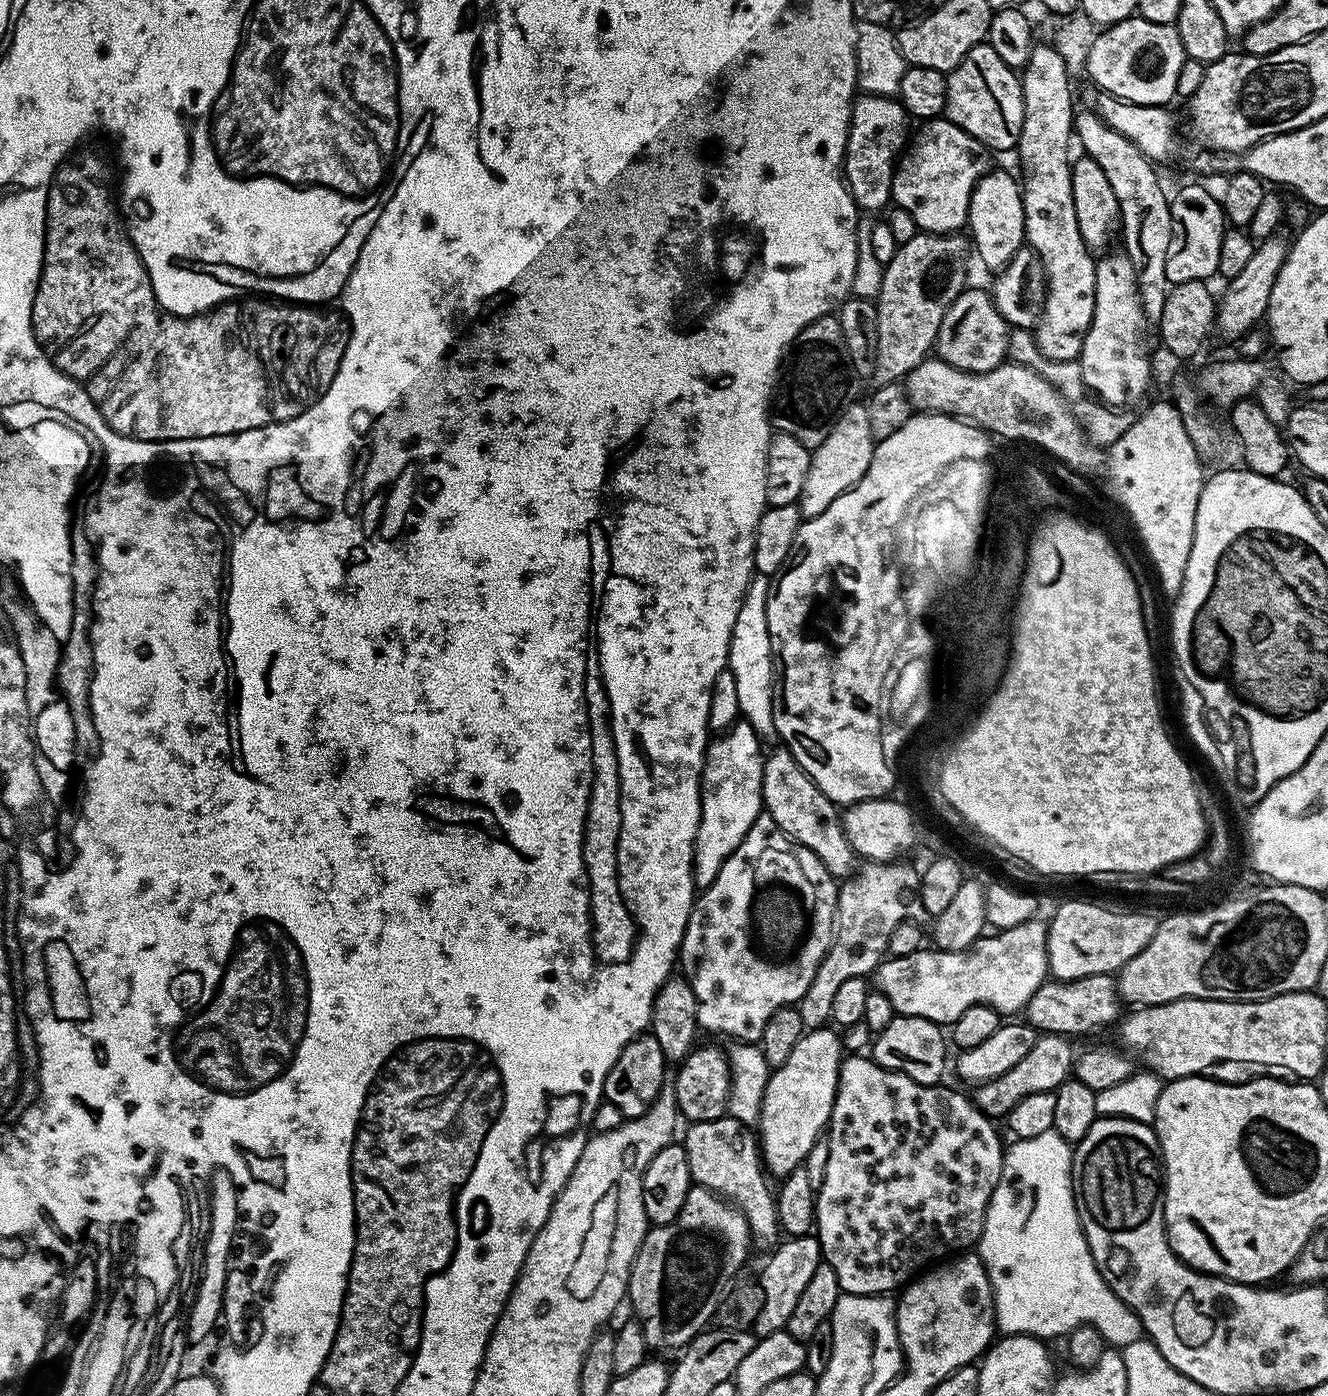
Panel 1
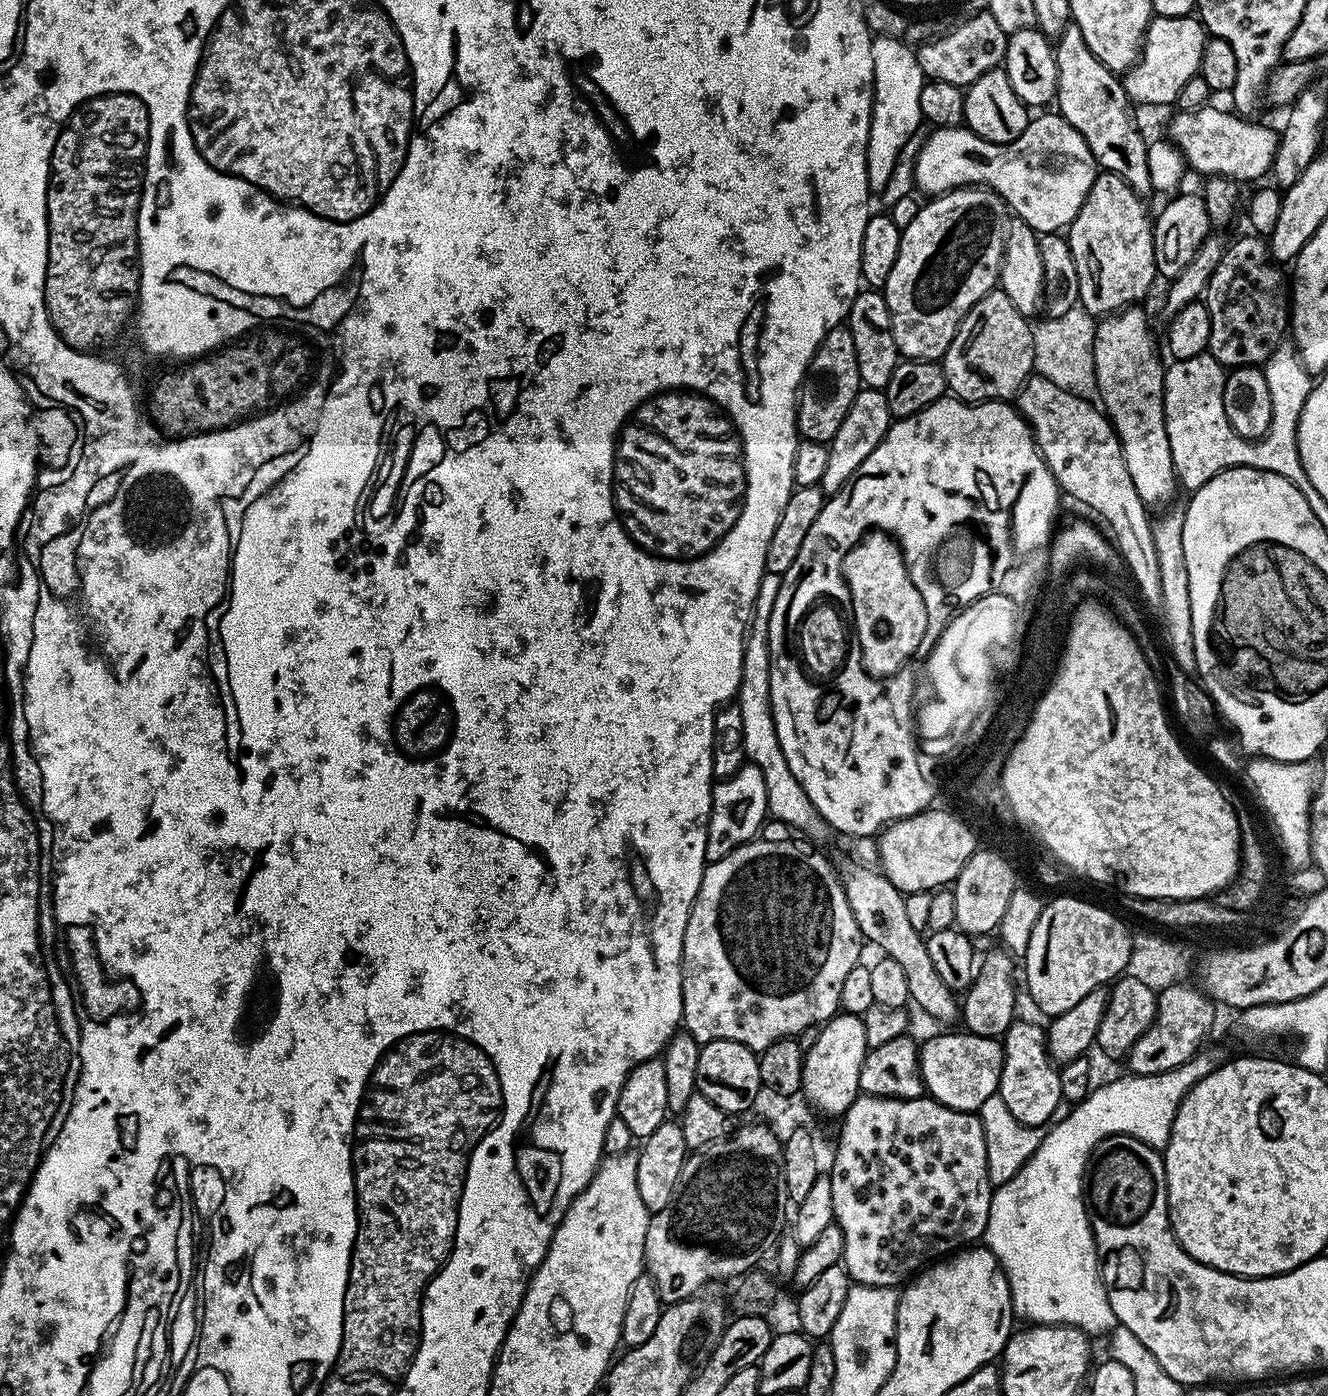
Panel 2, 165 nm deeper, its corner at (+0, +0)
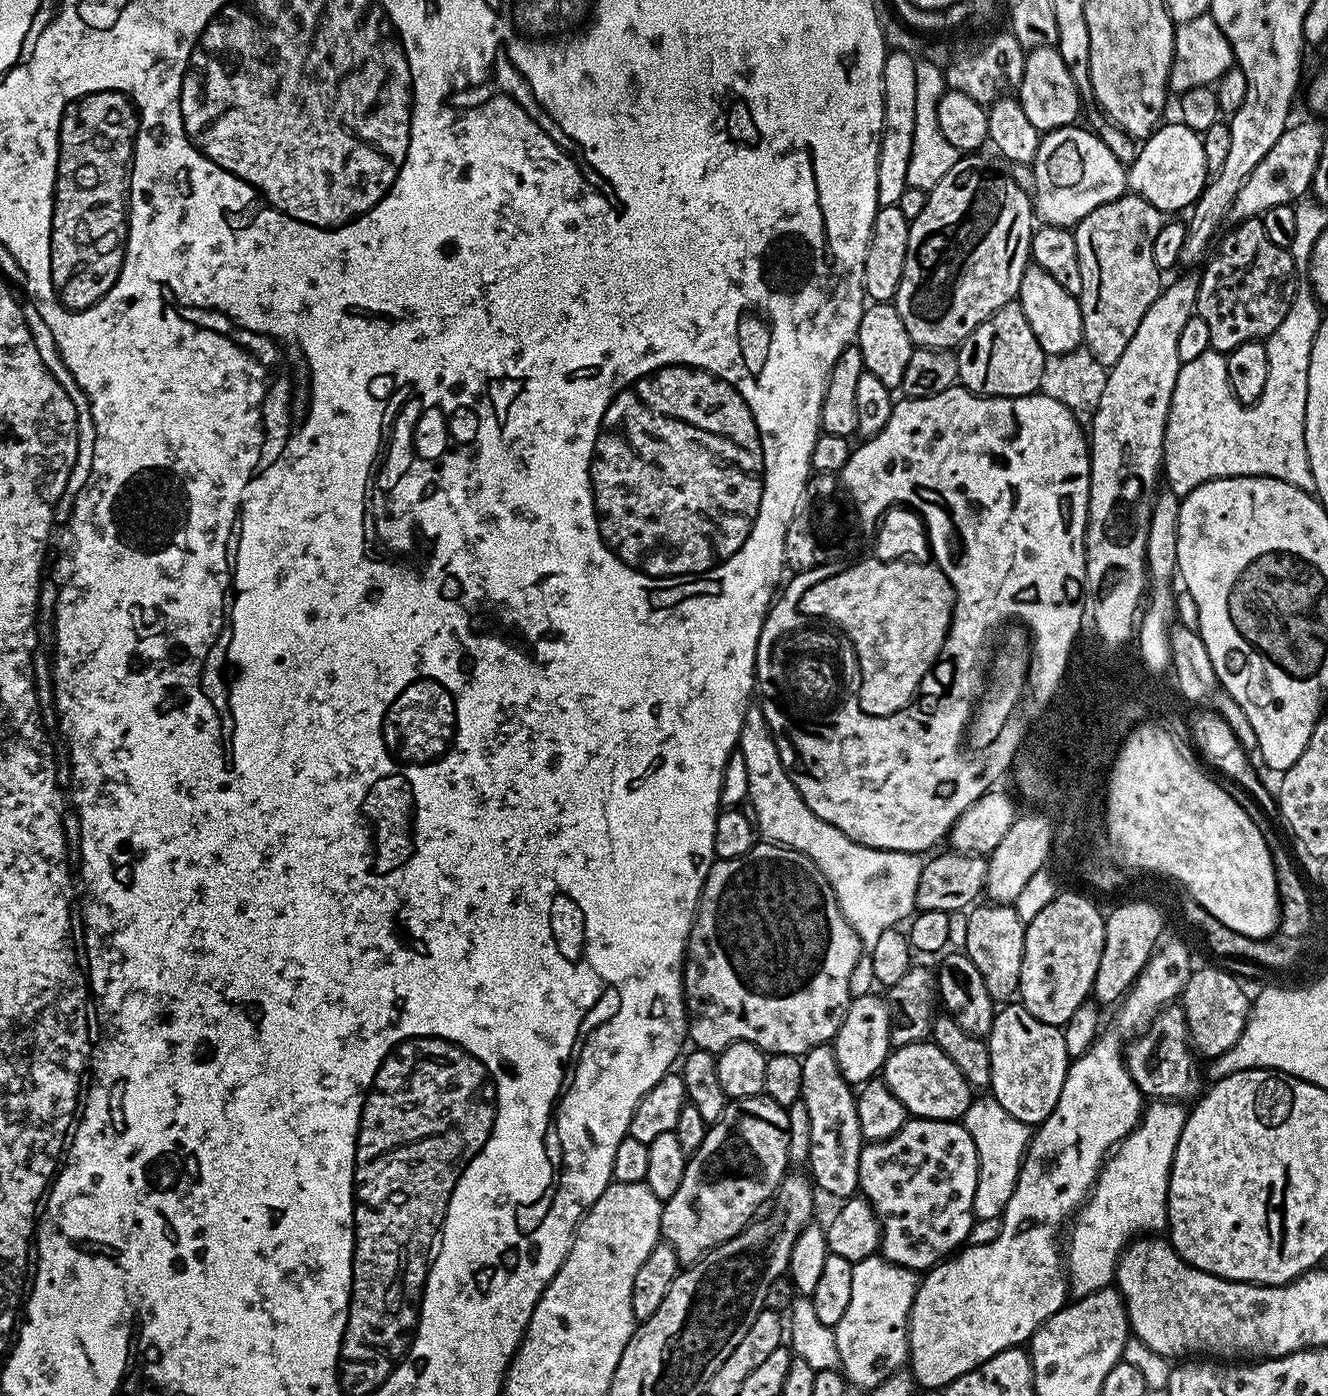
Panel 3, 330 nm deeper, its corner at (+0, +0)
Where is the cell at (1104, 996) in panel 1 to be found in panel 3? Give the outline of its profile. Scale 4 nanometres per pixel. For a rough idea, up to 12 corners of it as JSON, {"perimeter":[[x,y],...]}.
{"perimeter":[[1161,1008],[1127,1041],[1124,1063],[1141,1097],[1192,1102],[1184,1009]]}

